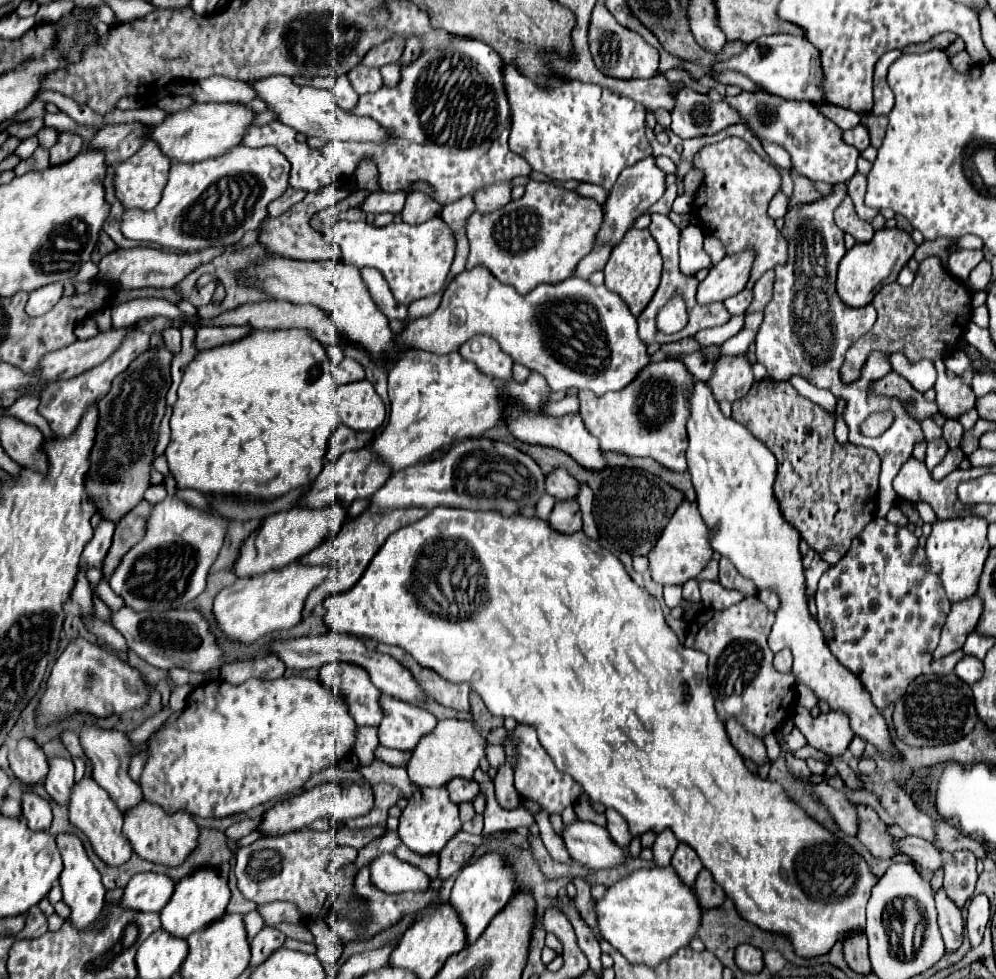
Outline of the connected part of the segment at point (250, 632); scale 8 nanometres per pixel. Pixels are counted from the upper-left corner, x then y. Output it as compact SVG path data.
M290 563L282 569L268 571L256 577L240 577L234 585L218 591L214 599L214 615L220 629L242 643L252 643L272 631L292 629L302 621L302 609L308 593L316 589L330 575L328 567Z

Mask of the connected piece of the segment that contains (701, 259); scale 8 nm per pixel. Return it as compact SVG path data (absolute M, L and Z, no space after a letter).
M688 225L680 235L680 271L682 275L696 275L700 269L710 269L712 259L702 247L702 233L698 227Z

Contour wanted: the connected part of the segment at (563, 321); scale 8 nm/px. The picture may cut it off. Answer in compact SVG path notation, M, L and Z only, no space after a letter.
M484 267L476 271L464 271L448 285L440 307L428 315L414 319L402 333L400 343L418 347L422 351L446 355L458 351L458 347L468 341L472 335L490 335L500 347L512 357L514 363L528 367L546 377L552 391L564 391L570 387L588 389L598 397L608 391L620 391L630 385L638 373L650 363L650 355L646 351L646 343L638 337L638 323L632 317L628 305L604 285L592 287L588 281L580 277L570 277L556 285L540 285L528 295L520 295L514 287L492 279Z

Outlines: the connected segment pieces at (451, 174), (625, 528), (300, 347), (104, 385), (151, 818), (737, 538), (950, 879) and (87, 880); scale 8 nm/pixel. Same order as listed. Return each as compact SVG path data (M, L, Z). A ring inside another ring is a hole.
M460 39L448 47L430 47L420 53L420 57L408 65L400 67L400 83L396 87L382 87L376 93L362 95L352 109L358 117L372 117L380 127L388 131L386 143L342 143L330 141L320 149L310 149L306 143L298 143L294 139L296 131L292 127L284 127L282 123L268 123L262 127L250 127L242 137L242 145L246 147L266 147L274 145L282 155L292 163L292 181L288 183L294 189L302 189L306 193L318 191L334 181L352 177L362 161L374 161L378 169L378 185L388 193L412 193L418 181L428 183L432 187L432 199L436 199L442 207L462 199L464 195L472 195L480 187L498 181L512 181L520 175L530 175L530 165L516 153L508 149L510 135L510 105L502 79L504 61L500 55L482 41ZM416 95L420 95L420 115L416 109Z
M506 427L490 429L482 437L492 439L492 441L504 441L504 443L510 443L512 447L524 451L542 467L544 473L552 473L556 467L564 467L574 479L588 485L594 493L592 513L594 513L594 521L600 529L600 537L612 539L616 549L628 551L630 555L648 555L648 551L660 537L664 523L668 523L668 519L672 517L676 507L684 501L684 495L680 491L676 491L674 487L670 487L668 483L664 483L662 479L658 479L654 475L648 475L638 469L628 469L628 467L608 467L600 473L584 471L580 465L572 463L572 459L568 459L560 451L552 451L552 449L544 449L540 445L528 445L528 443L518 441Z
M254 331L252 335L248 335L248 339L244 339L244 343L228 343L228 347L216 347L212 351L198 353L196 359L186 367L186 373L178 387L178 401L174 403L172 417L170 417L172 437L170 437L170 445L166 449L166 461L168 461L170 473L176 481L176 487L178 489L196 489L202 495L254 497L258 501L270 501L270 499L286 495L288 491L292 491L296 487L310 485L322 471L328 437L340 425L338 411L332 402L334 392L334 383L332 383L332 375L330 375L330 361L324 353L324 345L314 343L314 339L310 339L310 335L306 331Z
M130 329L126 333L126 337L122 339L120 347L100 365L96 365L94 369L90 371L84 371L82 375L74 377L74 379L68 379L68 381L56 381L54 385L48 385L42 395L40 395L40 415L46 417L46 421L50 423L50 429L54 431L54 435L58 437L68 437L74 433L76 425L80 423L80 417L84 415L84 411L98 399L98 397L104 397L108 391L110 391L110 383L112 379L122 373L140 353L144 353L146 349L150 347L150 335L140 331L140 329Z
M142 801L140 807L136 807L136 811L128 811L128 815L124 815L122 831L140 859L150 863L160 863L166 867L182 865L186 857L198 847L198 835L200 835L200 827L186 811L178 811L176 815L164 815L164 811L160 811L156 805L148 801Z
M696 381L690 393L690 417L686 421L688 449L686 461L696 489L696 501L704 523L710 529L712 551L728 557L734 567L760 589L772 589L778 593L782 605L776 611L776 621L768 637L772 651L788 647L794 657L792 675L798 683L808 685L814 695L830 705L848 713L852 731L878 747L886 757L894 757L894 747L886 729L886 721L880 711L872 707L868 693L860 687L856 675L836 663L836 657L828 651L820 625L808 611L804 595L804 569L798 551L800 535L784 523L778 503L772 495L776 479L776 459L772 451L756 439L746 427L730 417L724 417L708 383Z
M956 851L944 865L944 891L956 907L964 907L974 895L976 857L970 851Z
M58 835L56 839L58 843L58 851L62 855L62 863L64 869L60 873L60 887L62 887L62 901L70 907L70 915L68 921L72 923L74 929L78 931L86 931L90 927L92 921L96 921L96 917L100 915L102 907L104 907L104 885L100 881L100 873L94 869L92 861L88 859L82 841L76 835Z

